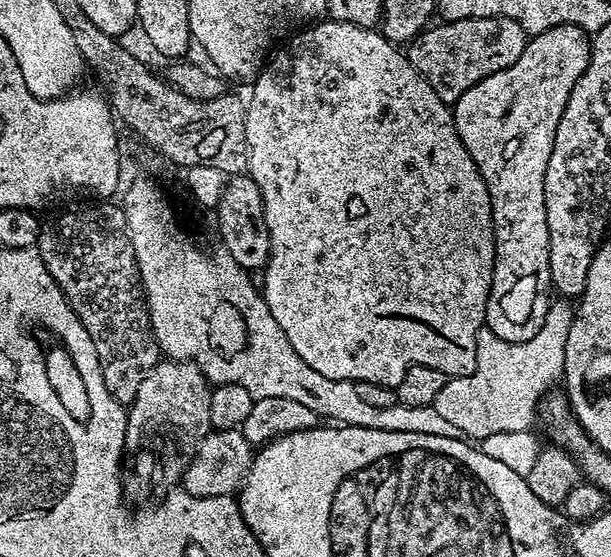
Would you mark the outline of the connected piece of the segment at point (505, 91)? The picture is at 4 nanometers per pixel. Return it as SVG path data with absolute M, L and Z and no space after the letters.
M576 24L553 26L528 39L525 50L513 66L481 78L453 106L457 134L469 150L469 158L481 170L481 178L489 190L491 217L495 231L495 265L491 293L487 299L485 326L507 344L529 342L545 322L545 314L553 303L549 274L549 222L545 218L545 172L549 170L549 154L553 154L553 138L557 122L565 114L565 102L577 86L577 78L585 74L591 57L591 36Z

